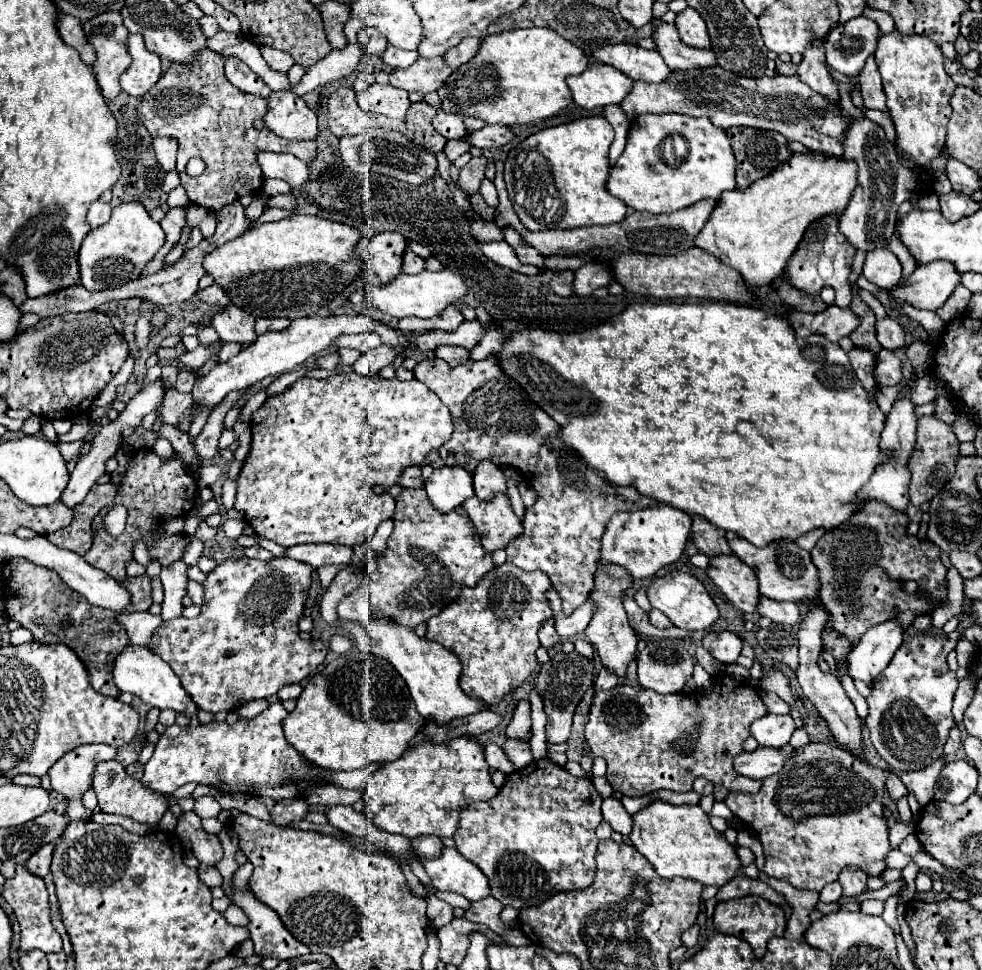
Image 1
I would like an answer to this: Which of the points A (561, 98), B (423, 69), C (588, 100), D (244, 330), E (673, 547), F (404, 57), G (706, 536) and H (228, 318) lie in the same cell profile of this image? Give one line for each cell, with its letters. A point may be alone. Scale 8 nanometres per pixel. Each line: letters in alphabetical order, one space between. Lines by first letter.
A
B
C
D H
E
F
G

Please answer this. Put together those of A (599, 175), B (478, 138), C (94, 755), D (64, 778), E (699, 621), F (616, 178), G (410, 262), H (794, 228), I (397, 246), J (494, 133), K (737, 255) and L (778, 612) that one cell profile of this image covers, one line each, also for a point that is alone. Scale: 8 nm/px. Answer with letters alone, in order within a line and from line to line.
A
B J
C D
E
F
G
H K
I
L

